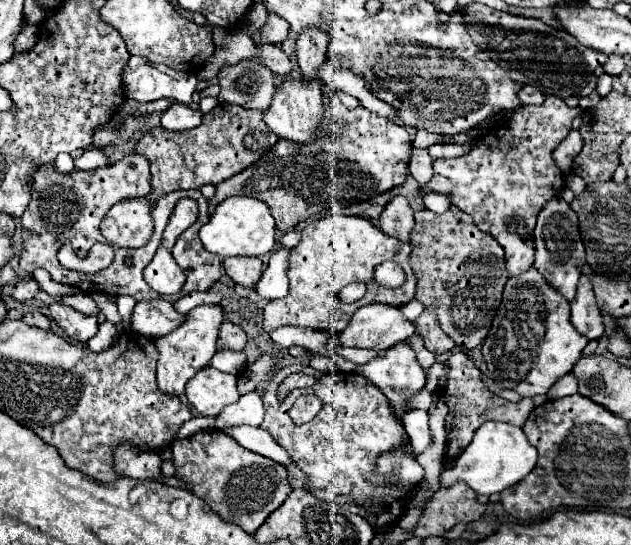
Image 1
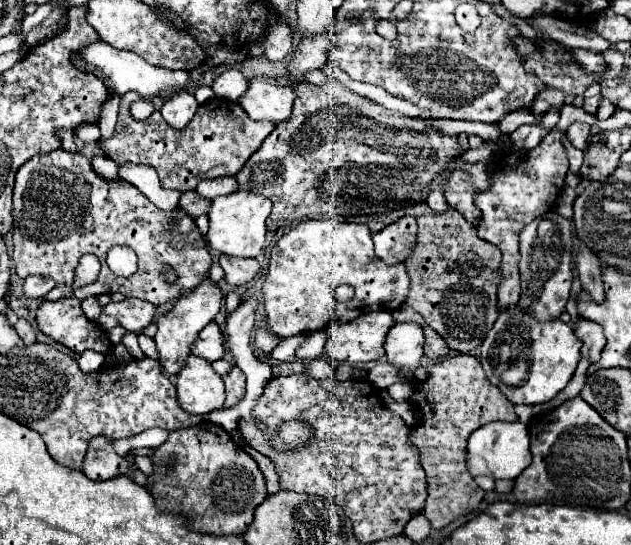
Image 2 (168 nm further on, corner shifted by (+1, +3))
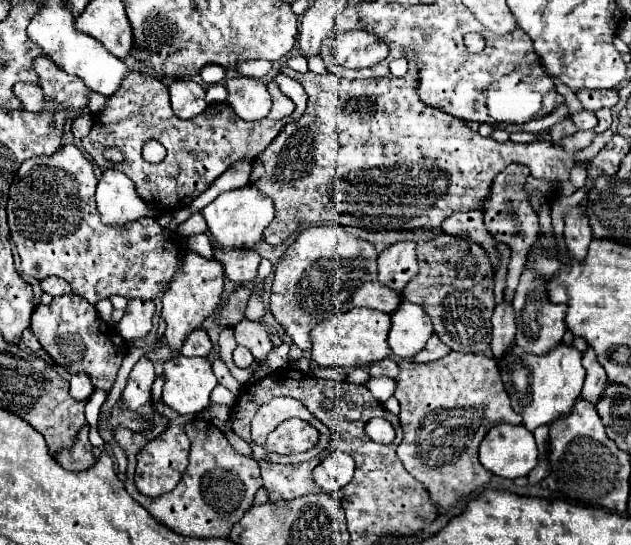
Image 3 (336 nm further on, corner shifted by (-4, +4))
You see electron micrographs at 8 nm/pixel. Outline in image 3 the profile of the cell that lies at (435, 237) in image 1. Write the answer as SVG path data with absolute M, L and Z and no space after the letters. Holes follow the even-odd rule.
M440 232L432 240L418 238L416 256L420 272L404 288L404 298L426 310L432 318L434 334L438 334L450 350L470 354L486 352L492 336L494 272L484 248L472 240Z

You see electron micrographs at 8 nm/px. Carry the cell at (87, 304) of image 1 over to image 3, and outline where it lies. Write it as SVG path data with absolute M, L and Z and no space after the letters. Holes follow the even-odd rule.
M128 300L126 312L116 324L116 330L120 336L124 336L128 342L136 338L144 338L152 328L152 316L154 316L154 302L152 300Z

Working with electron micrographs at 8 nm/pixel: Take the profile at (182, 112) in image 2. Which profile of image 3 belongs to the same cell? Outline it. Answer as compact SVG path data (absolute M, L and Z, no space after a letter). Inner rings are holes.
M176 80L168 88L172 110L178 118L194 118L204 112L206 90L192 80Z

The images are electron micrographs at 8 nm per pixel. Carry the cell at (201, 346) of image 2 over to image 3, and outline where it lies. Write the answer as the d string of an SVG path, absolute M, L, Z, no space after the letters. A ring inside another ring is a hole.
M194 330L190 336L186 336L180 354L182 356L208 356L212 350L212 344L208 340L208 334L204 330Z

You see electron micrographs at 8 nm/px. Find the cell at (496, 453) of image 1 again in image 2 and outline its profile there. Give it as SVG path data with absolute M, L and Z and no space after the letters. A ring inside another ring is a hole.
M521 421L515 423L487 423L475 429L467 439L467 469L473 477L485 475L491 479L515 479L531 463L529 451L529 431Z

